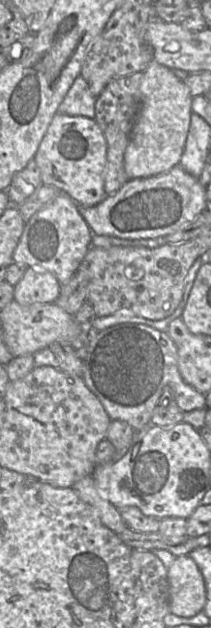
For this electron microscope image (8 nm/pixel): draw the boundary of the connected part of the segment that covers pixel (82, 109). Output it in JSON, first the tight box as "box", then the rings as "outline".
{"box":[58,75,95,119],"outline":[[[80,75],[59,106],[58,113],[95,119],[95,100],[87,82]]]}

